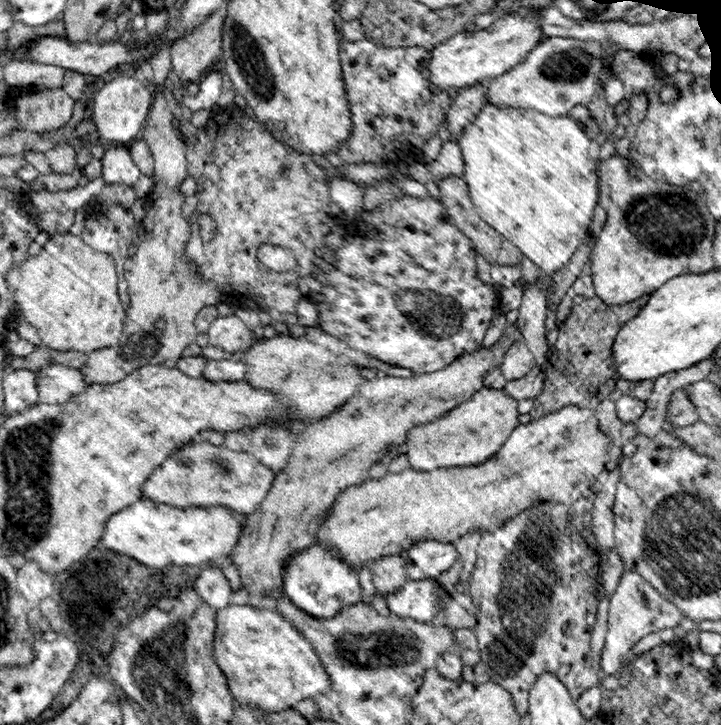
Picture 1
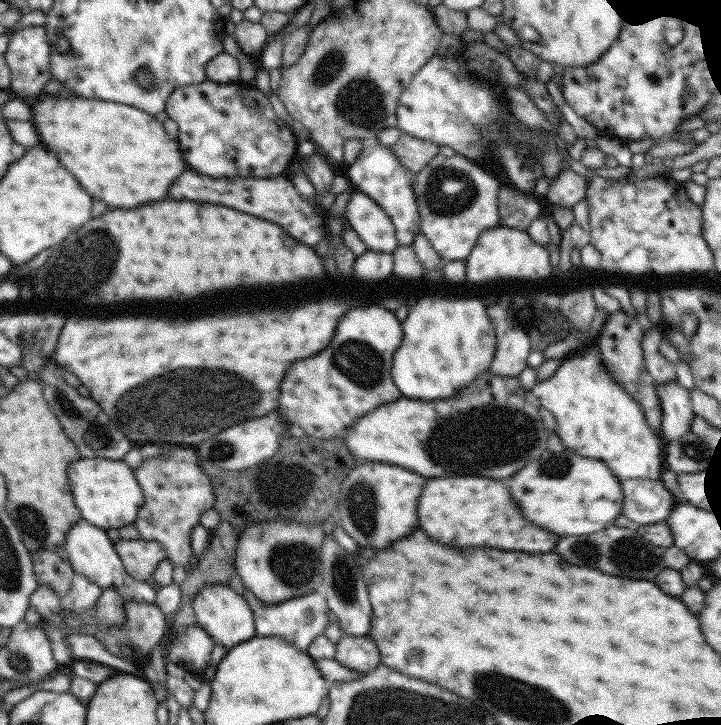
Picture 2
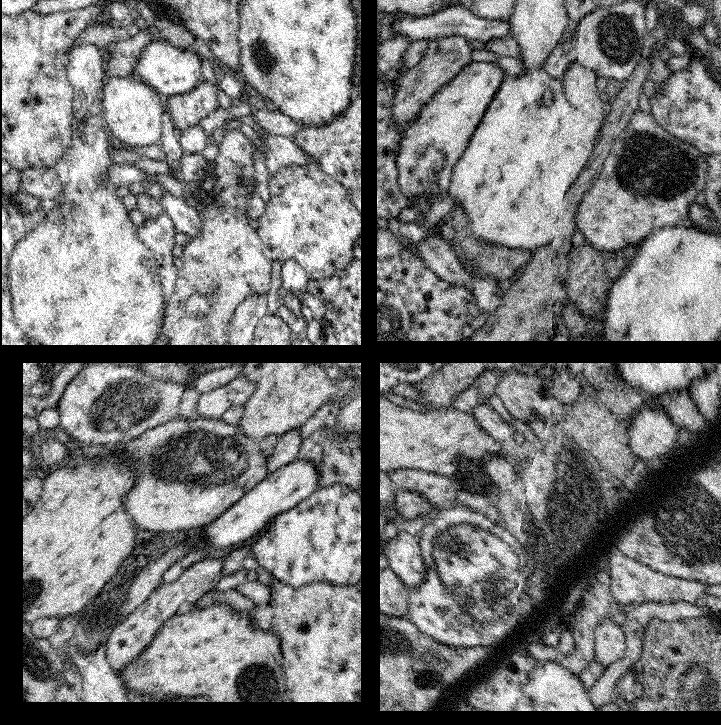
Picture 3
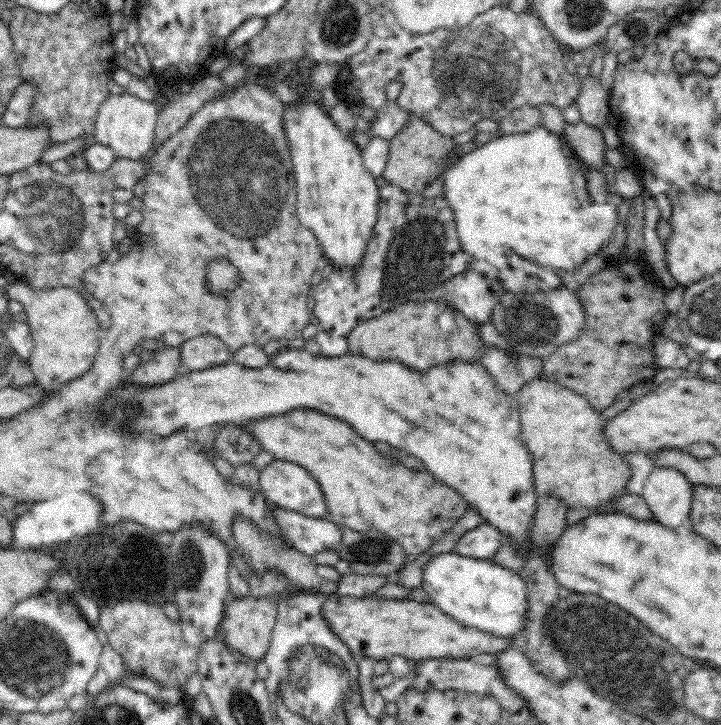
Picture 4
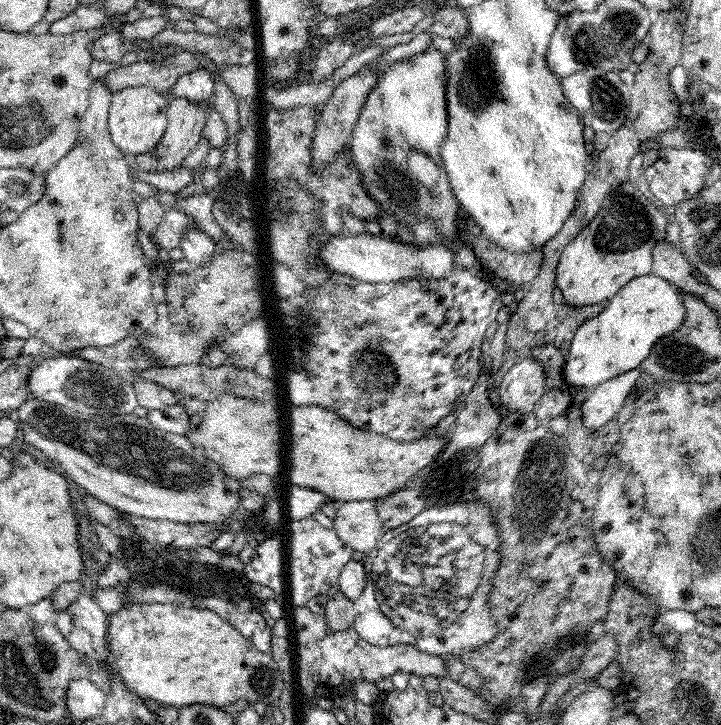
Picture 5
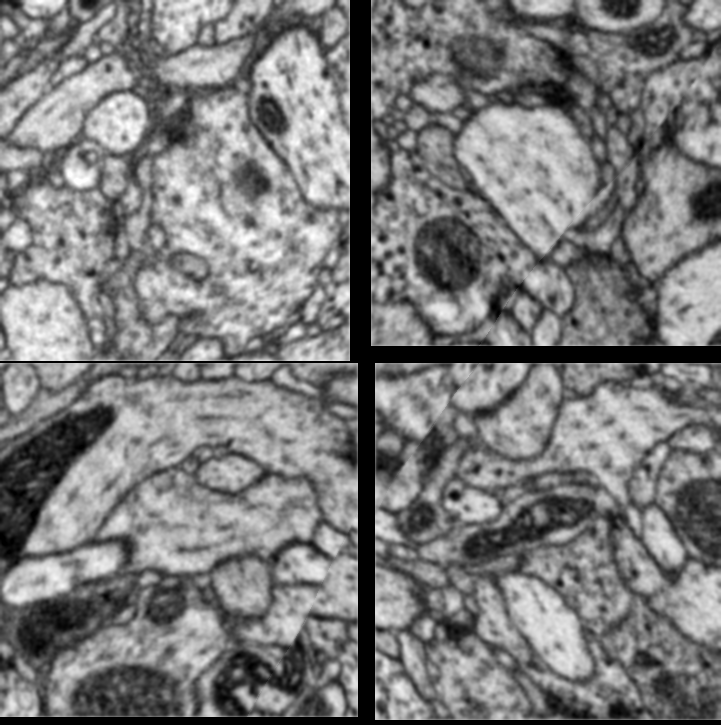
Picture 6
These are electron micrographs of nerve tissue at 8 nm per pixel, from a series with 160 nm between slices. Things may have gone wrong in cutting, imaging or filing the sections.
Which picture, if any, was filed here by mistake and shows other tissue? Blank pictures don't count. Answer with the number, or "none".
2

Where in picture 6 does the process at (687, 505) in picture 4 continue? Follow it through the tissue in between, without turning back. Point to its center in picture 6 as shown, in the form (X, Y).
(660, 537)

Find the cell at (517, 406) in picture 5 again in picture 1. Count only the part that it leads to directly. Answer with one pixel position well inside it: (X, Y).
(518, 362)

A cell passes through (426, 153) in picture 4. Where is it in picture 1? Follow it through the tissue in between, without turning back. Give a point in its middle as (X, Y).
(496, 249)

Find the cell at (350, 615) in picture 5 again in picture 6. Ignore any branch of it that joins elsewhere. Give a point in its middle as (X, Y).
(61, 483)

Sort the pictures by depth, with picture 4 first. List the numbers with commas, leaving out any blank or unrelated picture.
4, 6, 1, 3, 5

